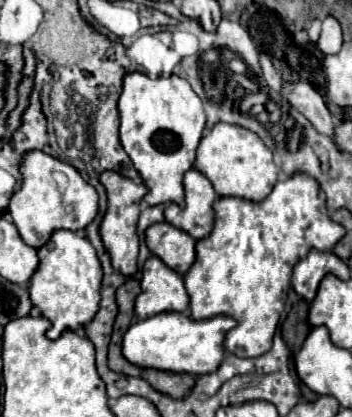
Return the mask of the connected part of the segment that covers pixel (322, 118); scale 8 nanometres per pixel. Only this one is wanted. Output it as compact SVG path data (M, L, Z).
M305 81L293 83L289 89L281 91L281 95L293 109L303 113L311 121L311 125L315 125L315 129L319 133L333 135L335 121L333 121L331 113L327 111L323 97L309 83L305 83Z

